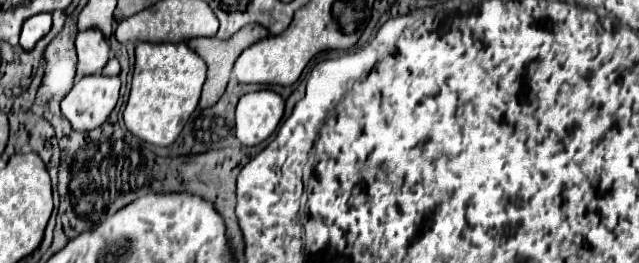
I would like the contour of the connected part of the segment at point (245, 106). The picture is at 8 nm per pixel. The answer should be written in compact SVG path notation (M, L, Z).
M252 91L240 97L236 107L236 137L242 145L266 141L284 115L284 99L270 91Z

